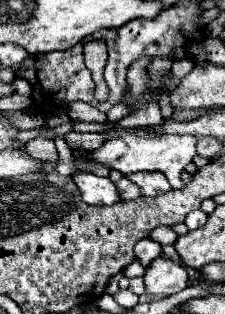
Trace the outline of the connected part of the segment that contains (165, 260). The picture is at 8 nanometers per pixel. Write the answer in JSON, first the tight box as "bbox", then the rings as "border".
{"bbox":[144,252,188,296],"border":[[[164,252],[152,260],[144,274],[146,292],[152,296],[172,296],[188,286],[188,272],[180,262],[174,262]]]}

